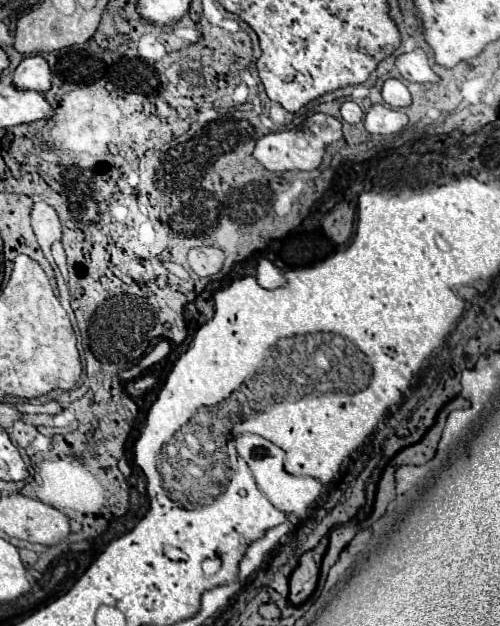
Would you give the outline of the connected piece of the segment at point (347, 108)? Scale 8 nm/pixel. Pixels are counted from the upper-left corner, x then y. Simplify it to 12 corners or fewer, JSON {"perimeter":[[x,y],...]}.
{"perimeter":[[350,100],[342,104],[340,114],[348,124],[362,120],[362,110]]}

